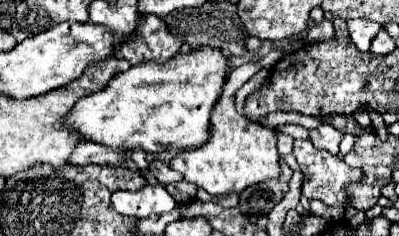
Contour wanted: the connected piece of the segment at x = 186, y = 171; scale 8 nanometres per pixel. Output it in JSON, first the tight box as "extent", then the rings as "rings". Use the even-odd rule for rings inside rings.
{"extent":[171,50,284,195],"rings":[[[273,50],[261,58],[259,61],[245,63],[235,69],[235,73],[229,75],[221,99],[217,101],[213,113],[211,113],[211,125],[213,133],[209,141],[203,147],[197,149],[185,149],[179,151],[171,159],[171,169],[183,173],[185,181],[195,183],[199,189],[205,189],[209,195],[227,195],[227,193],[243,193],[243,189],[261,183],[271,177],[279,177],[279,153],[277,153],[277,135],[273,129],[253,123],[247,117],[239,115],[235,109],[235,93],[237,89],[247,83],[257,71],[262,68],[270,70],[283,58],[284,54],[280,50]]]}

